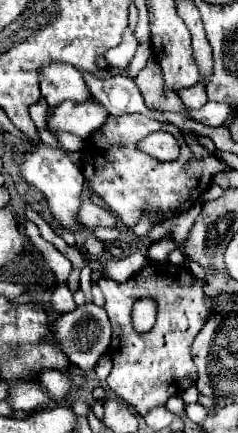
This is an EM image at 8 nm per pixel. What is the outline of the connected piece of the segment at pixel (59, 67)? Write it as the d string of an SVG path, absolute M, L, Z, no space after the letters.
M52 63L44 71L40 71L40 87L42 95L48 101L48 110L51 112L54 107L60 105L64 99L86 103L92 99L82 73L76 71L72 65L64 63Z

